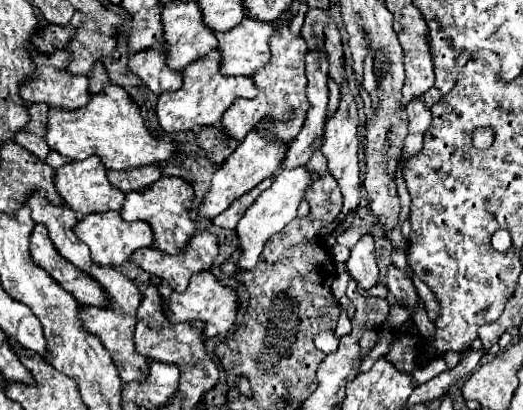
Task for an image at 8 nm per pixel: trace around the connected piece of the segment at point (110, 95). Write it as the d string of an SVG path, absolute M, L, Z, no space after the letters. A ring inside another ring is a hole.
M107 85L101 93L91 95L85 107L73 111L51 107L47 115L45 141L53 151L73 161L97 155L107 169L125 171L165 161L175 153L175 143L163 143L147 131L137 103L133 103L133 99L119 85Z

